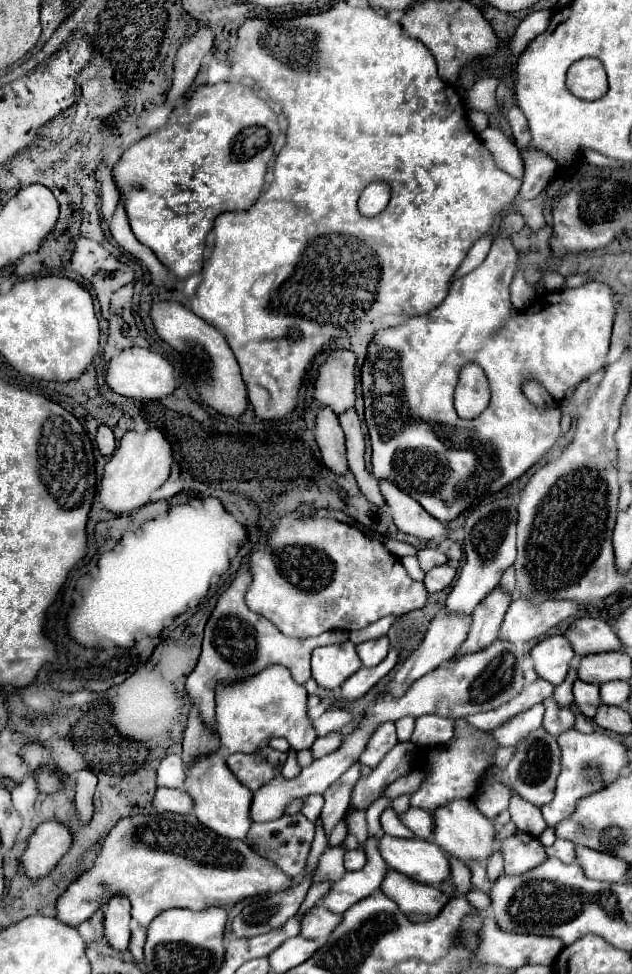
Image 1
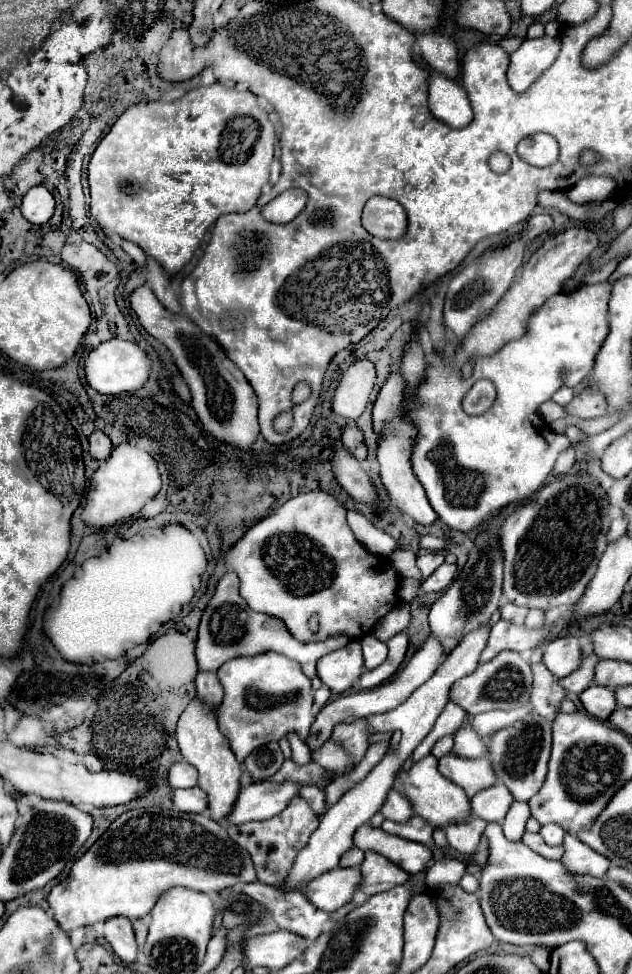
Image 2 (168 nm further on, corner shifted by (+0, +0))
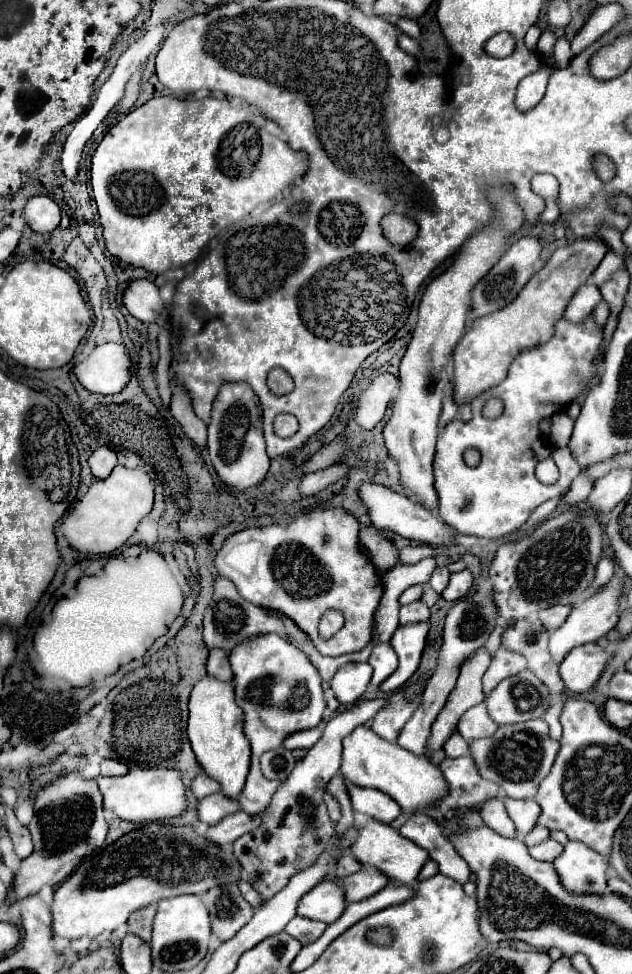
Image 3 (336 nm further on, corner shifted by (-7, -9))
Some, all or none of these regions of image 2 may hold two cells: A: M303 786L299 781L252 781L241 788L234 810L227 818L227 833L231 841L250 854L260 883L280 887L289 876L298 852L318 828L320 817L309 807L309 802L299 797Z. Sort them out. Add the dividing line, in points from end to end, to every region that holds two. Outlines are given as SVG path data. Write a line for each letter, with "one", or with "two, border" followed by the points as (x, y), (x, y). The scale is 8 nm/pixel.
A: two, border (298, 796), (278, 814), (270, 818), (230, 823), (228, 825)

